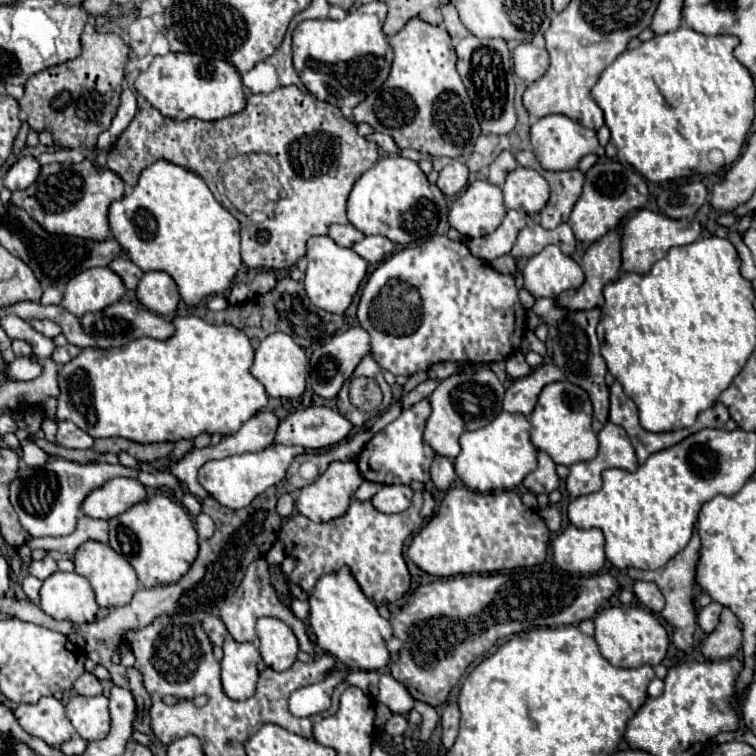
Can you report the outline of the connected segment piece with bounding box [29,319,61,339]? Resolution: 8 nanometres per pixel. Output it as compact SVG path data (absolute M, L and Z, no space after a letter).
M35 319L35 321L29 321L29 323L31 323L33 329L37 329L39 333L43 333L43 335L47 335L51 339L61 335L61 327L57 323L53 323L53 321L39 321L39 319Z

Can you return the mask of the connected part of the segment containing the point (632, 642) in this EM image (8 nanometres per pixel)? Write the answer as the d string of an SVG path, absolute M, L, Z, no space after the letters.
M623 605L603 609L595 619L595 641L601 655L615 667L639 667L639 665L659 665L669 647L669 637L659 619L639 605Z

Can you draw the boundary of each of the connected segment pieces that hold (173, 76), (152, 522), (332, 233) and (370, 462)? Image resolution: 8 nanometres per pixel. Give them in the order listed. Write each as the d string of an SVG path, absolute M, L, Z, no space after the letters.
M167 53L155 57L149 69L141 71L135 79L135 89L143 95L159 113L171 119L203 119L217 121L227 115L239 113L245 107L245 95L239 71L227 61L205 59L193 53Z
M157 493L145 503L133 505L127 513L113 517L109 521L109 545L131 563L141 585L147 589L177 583L177 579L189 571L199 551L197 531L187 509L163 493Z
M347 223L347 225L331 225L329 227L329 237L341 247L353 247L365 235L361 231L357 231L351 223Z
M423 399L417 405L405 409L393 423L389 423L369 443L365 443L357 459L361 475L367 481L381 485L409 485L413 481L429 483L431 481L429 470L435 457L435 452L423 441L423 431L429 413L431 405L427 399Z

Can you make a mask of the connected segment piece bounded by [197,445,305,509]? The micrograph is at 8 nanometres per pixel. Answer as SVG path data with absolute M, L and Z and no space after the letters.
M271 445L261 453L245 453L245 455L233 455L221 461L209 461L199 469L197 481L221 505L229 509L241 509L241 507L247 507L255 497L259 497L265 489L277 485L285 477L285 471L291 465L291 461L301 453L305 453L303 447Z

